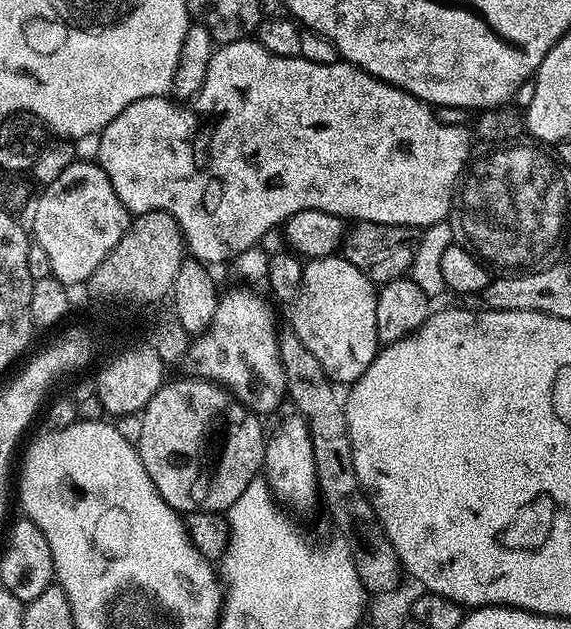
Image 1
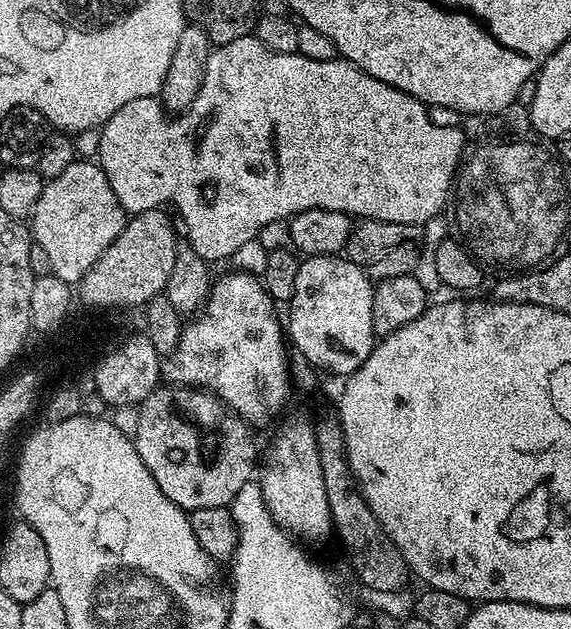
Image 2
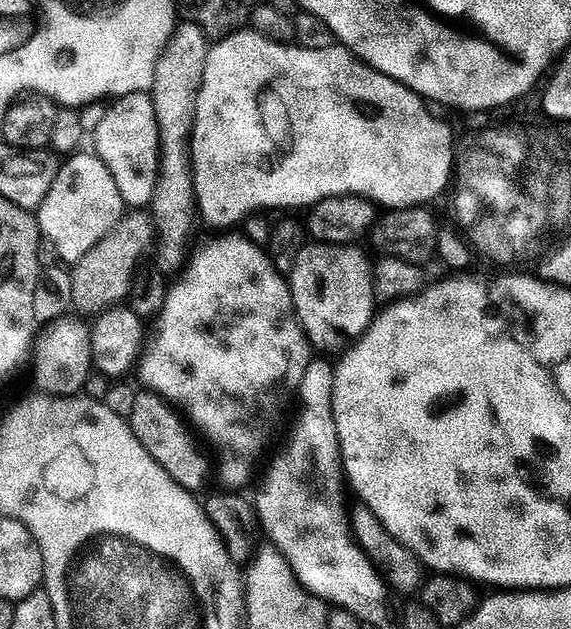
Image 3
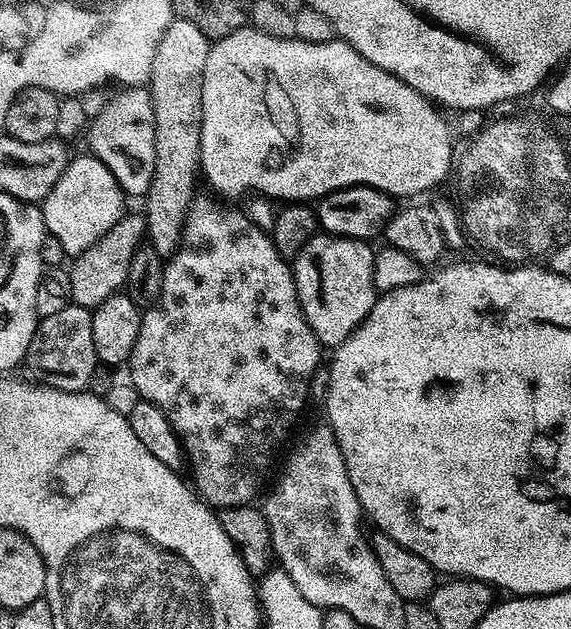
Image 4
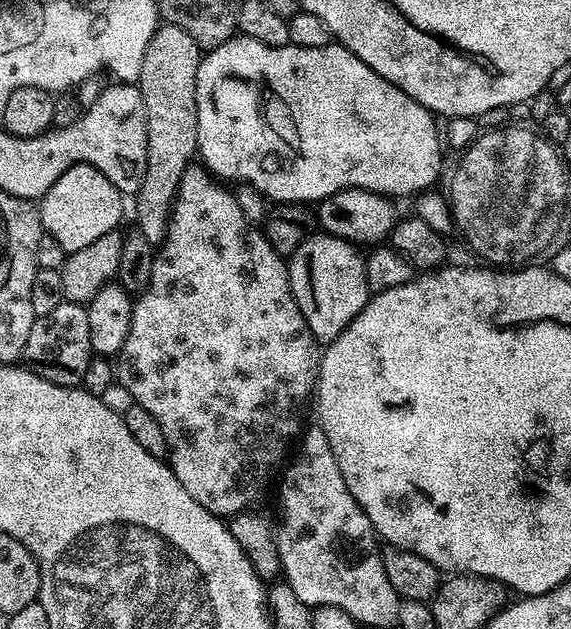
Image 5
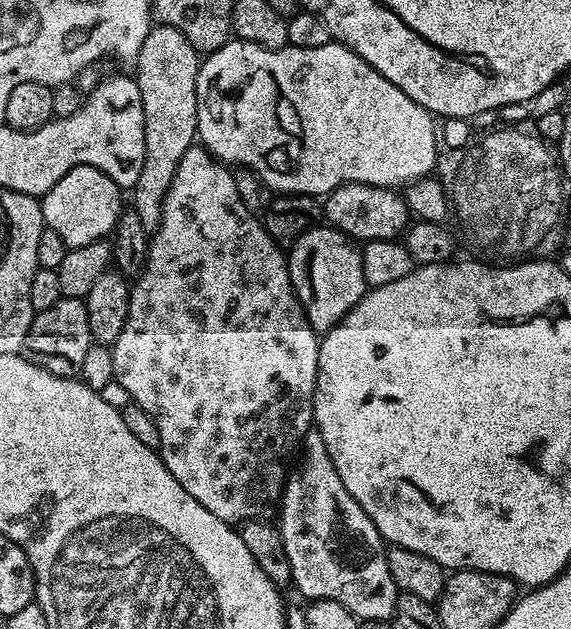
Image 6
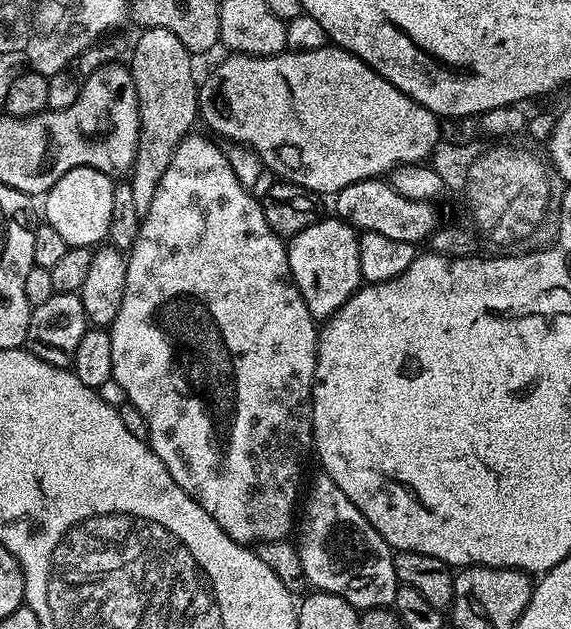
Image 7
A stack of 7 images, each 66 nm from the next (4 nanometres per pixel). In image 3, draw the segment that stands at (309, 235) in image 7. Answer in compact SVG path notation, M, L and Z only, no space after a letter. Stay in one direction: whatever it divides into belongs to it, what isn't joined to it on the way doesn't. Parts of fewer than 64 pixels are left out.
M308 242L296 253L293 270L287 275L286 283L292 292L292 309L296 312L296 321L304 331L304 337L317 353L343 353L353 342L360 340L368 325L374 319L374 297L372 295L373 269L368 268L368 260L356 249L347 244L322 244Z

